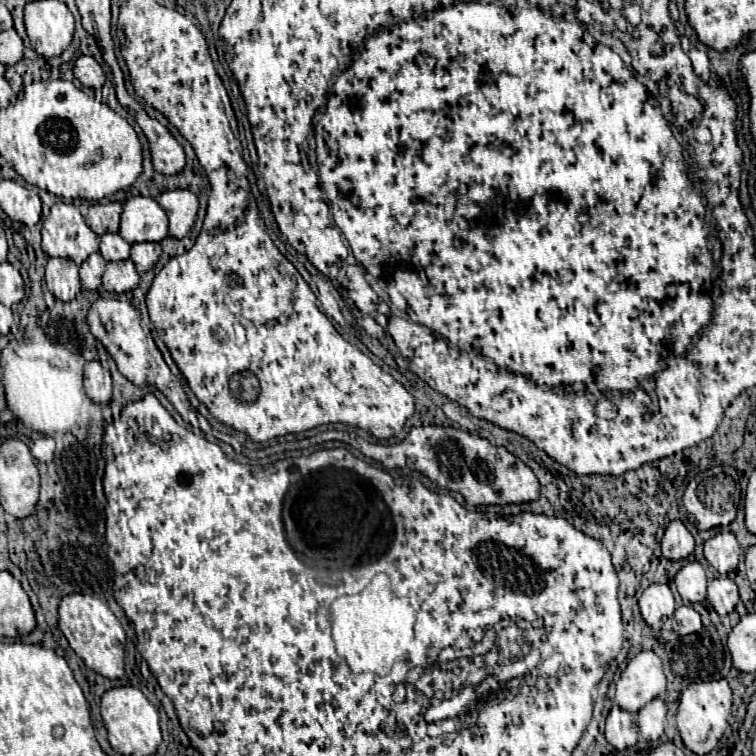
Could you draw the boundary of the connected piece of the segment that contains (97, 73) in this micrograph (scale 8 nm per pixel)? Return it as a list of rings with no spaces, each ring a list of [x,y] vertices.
[[[80,56],[74,64],[74,76],[88,88],[100,90],[104,84],[104,70],[92,56]]]

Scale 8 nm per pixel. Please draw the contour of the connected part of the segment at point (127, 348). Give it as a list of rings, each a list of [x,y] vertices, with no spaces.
[[[98,298],[90,306],[86,322],[88,322],[90,332],[94,334],[94,338],[98,338],[104,344],[104,348],[108,350],[108,354],[116,360],[116,366],[118,366],[120,374],[124,374],[136,386],[154,384],[174,404],[176,410],[182,408],[182,406],[190,406],[180,380],[170,372],[170,368],[164,362],[160,350],[144,334],[142,324],[140,324],[140,314],[128,302],[122,302],[122,300],[116,300],[116,298],[110,298],[110,300]]]

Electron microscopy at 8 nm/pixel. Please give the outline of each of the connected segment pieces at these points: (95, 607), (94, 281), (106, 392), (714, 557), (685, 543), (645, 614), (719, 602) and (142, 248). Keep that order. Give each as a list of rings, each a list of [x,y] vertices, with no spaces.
[[[68,594],[58,606],[58,626],[70,648],[86,662],[86,666],[104,678],[120,678],[124,674],[125,631],[108,604],[90,594]]]
[[[98,252],[92,254],[90,258],[86,258],[82,262],[82,266],[80,266],[80,282],[82,282],[82,288],[96,290],[102,284],[104,266],[106,266],[106,260]]]
[[[96,360],[86,362],[86,366],[84,366],[84,390],[98,404],[112,400],[110,372],[106,368],[102,368],[102,364]]]
[[[718,532],[704,542],[704,558],[720,574],[728,574],[730,570],[734,570],[740,562],[740,554],[742,550],[732,532]]]
[[[674,520],[668,524],[660,544],[662,544],[662,554],[674,562],[684,560],[694,552],[694,536],[680,520]]]
[[[650,584],[638,600],[642,618],[654,630],[660,630],[666,618],[672,618],[675,611],[675,599],[668,584]]]
[[[716,578],[708,583],[707,601],[718,612],[718,616],[730,616],[740,602],[737,585],[730,578]]]
[[[138,242],[131,245],[130,260],[136,264],[140,274],[148,272],[160,258],[162,246],[158,242]]]

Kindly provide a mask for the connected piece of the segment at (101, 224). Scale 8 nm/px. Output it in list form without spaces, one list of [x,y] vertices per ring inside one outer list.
[[[94,202],[88,210],[86,222],[98,236],[102,236],[104,232],[118,232],[120,214],[122,214],[120,202],[106,202],[106,204]]]

